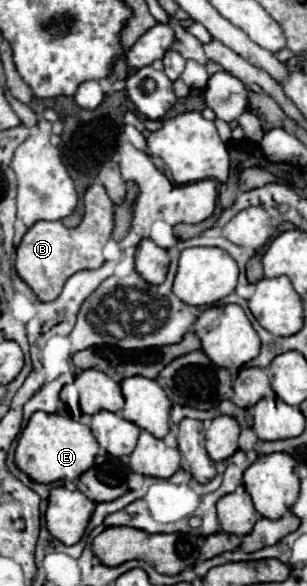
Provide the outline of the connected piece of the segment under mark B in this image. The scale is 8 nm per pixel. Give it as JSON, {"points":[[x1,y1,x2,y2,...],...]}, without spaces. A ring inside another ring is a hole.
{"points":[[94,183,84,195,84,207,86,213,78,227,68,229,62,225,62,221,38,221,22,237,20,249,16,249,16,273,30,285,40,301,54,301,60,295,64,281,76,271,98,269,104,263,102,249,112,235,114,205,108,199,104,187,100,183]]}

